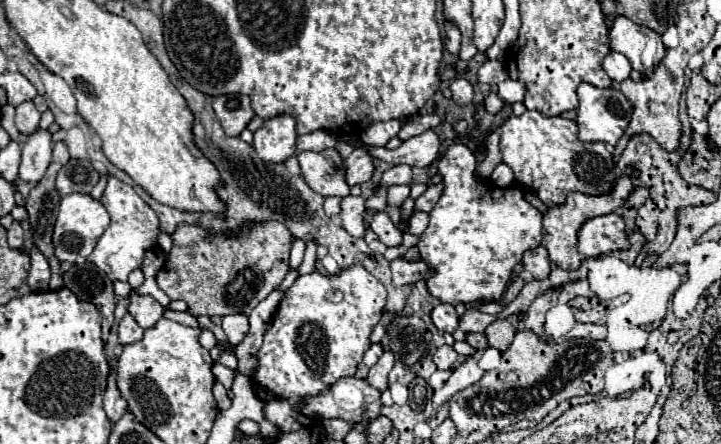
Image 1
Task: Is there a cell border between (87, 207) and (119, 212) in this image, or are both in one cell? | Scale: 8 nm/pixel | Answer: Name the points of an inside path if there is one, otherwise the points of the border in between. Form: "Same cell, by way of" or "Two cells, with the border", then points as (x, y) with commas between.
Two cells, with the border (87, 259), (98, 244), (99, 238), (102, 237), (104, 231), (110, 226), (110, 214), (104, 209), (100, 200)

